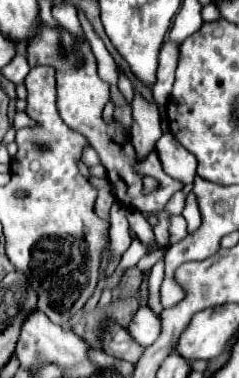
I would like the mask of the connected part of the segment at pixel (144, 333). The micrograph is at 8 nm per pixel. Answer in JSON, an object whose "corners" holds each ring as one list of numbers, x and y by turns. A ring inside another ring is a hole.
{"corners":[[141,305,129,325,129,335,145,345,145,347,151,347,157,337,161,335,161,317,159,313,155,313,149,305]]}

